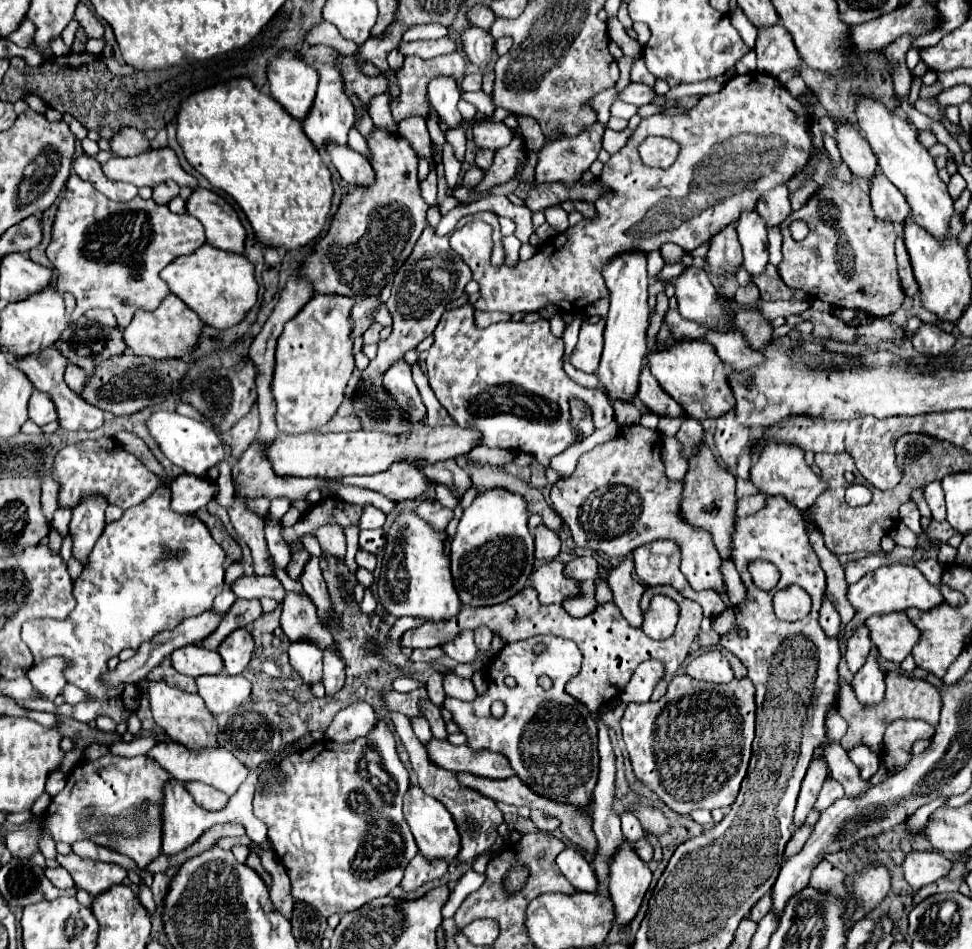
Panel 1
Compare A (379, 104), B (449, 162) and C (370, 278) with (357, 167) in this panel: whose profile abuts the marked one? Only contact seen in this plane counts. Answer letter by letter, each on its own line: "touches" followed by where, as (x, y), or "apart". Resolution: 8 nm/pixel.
A: apart
B: apart
C: touches (374, 177)

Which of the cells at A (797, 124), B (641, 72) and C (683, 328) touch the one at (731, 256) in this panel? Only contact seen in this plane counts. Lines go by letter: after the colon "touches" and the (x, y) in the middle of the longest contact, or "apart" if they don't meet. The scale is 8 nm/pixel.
A: touches (721, 229)
B: apart
C: apart

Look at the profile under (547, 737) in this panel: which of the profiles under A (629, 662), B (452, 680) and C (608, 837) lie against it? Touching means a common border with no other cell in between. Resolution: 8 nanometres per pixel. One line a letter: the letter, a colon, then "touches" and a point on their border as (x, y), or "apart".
A: touches (572, 676)
B: touches (462, 699)
C: touches (598, 759)

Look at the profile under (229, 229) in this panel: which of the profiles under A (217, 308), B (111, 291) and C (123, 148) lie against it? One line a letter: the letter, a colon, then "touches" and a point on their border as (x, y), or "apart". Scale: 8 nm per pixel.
A: touches (223, 249)
B: touches (200, 223)
C: apart

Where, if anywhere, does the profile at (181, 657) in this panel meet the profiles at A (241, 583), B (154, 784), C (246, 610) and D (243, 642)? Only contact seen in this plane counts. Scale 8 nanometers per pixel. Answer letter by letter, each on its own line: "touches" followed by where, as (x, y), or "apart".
A: apart
B: apart
C: touches (205, 647)
D: touches (222, 660)

